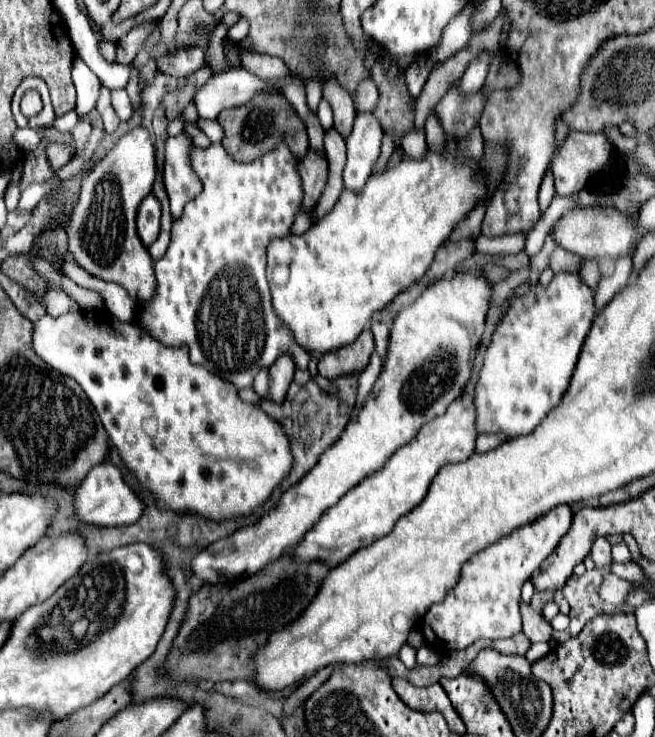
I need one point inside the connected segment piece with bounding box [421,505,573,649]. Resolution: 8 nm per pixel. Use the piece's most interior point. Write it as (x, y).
(484, 604)

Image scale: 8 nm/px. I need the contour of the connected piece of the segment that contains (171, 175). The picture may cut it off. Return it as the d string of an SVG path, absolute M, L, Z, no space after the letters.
M181 133L177 137L169 137L165 143L163 183L171 203L173 217L179 217L183 213L185 203L195 199L203 189L199 177L189 165L189 157L187 157L189 139L191 137L187 133Z

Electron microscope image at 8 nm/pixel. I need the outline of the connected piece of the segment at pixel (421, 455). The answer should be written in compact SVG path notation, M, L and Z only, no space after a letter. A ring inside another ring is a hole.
M463 397L453 401L447 411L441 417L435 417L427 425L421 427L421 431L401 449L397 449L383 469L377 473L365 477L361 483L355 485L355 489L349 489L341 501L321 515L321 521L313 525L305 533L305 537L295 545L293 551L289 551L289 561L325 561L329 569L341 565L349 555L353 555L357 549L371 545L377 537L383 537L389 533L393 523L413 509L425 495L425 485L431 483L431 479L437 475L437 471L443 465L465 461L475 447L475 407L471 397ZM375 485L385 485L375 495Z

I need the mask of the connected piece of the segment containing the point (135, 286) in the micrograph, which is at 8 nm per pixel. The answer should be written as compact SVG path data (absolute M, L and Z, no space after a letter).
M145 127L127 131L83 179L81 195L73 207L69 227L69 251L75 261L91 275L125 287L137 303L149 301L155 291L155 261L141 237L137 237L135 223L141 201L153 189L155 173L155 145L151 141L151 133Z

